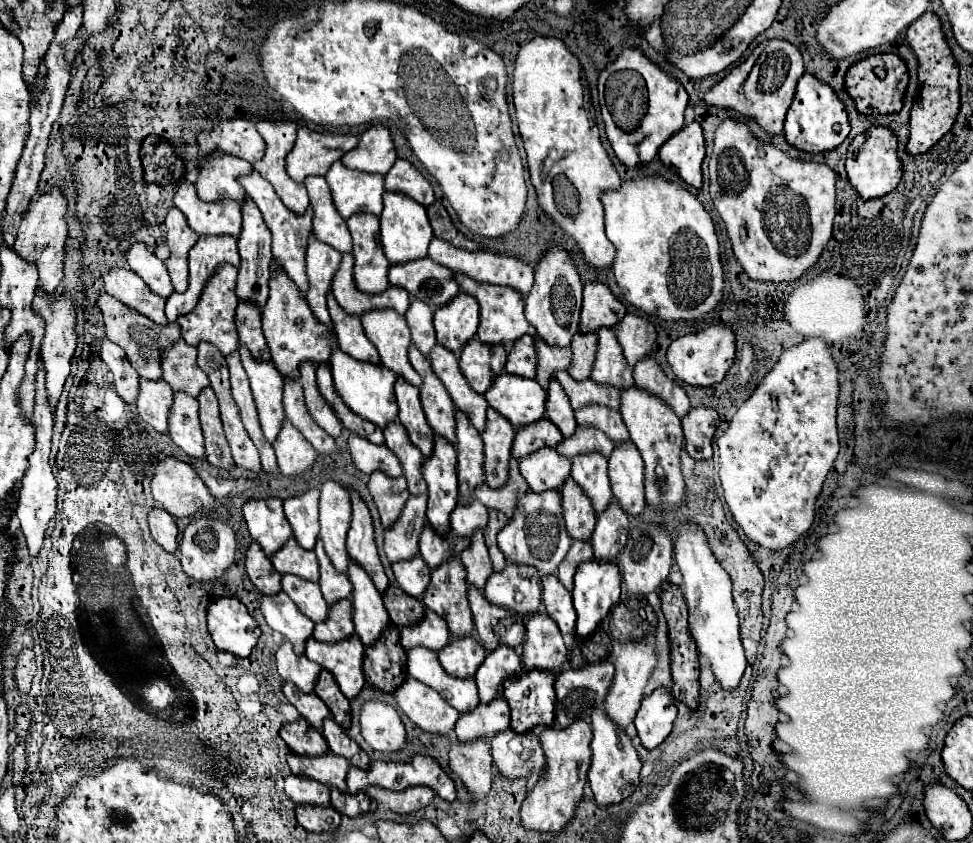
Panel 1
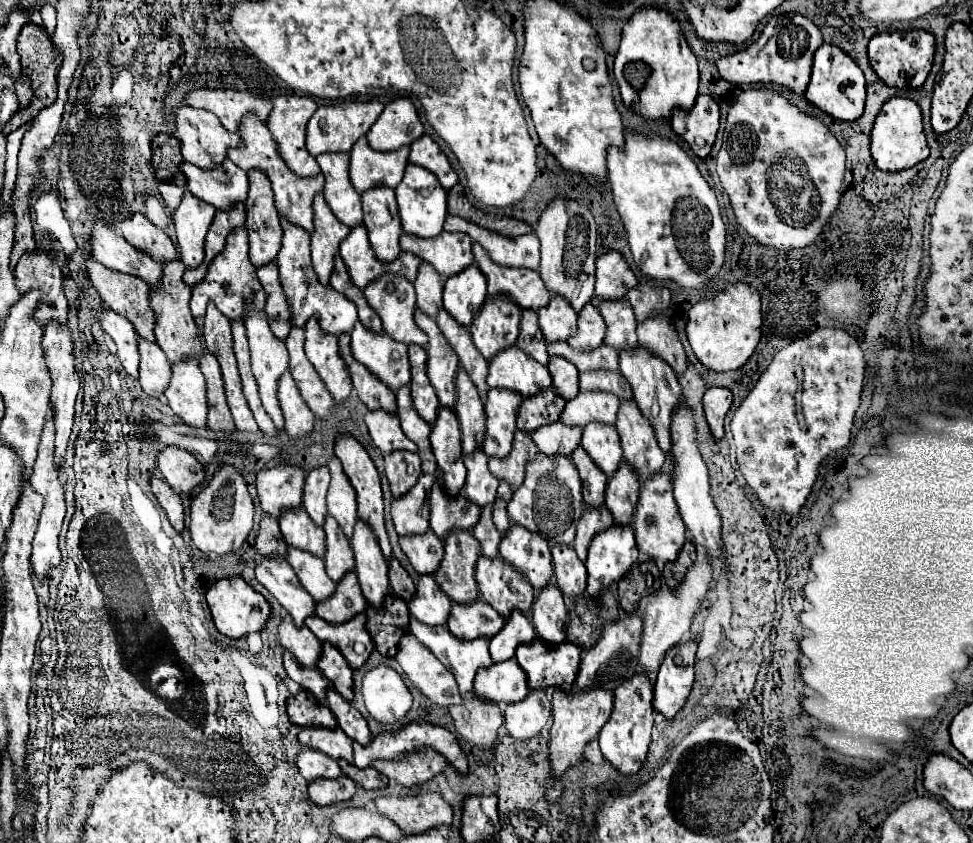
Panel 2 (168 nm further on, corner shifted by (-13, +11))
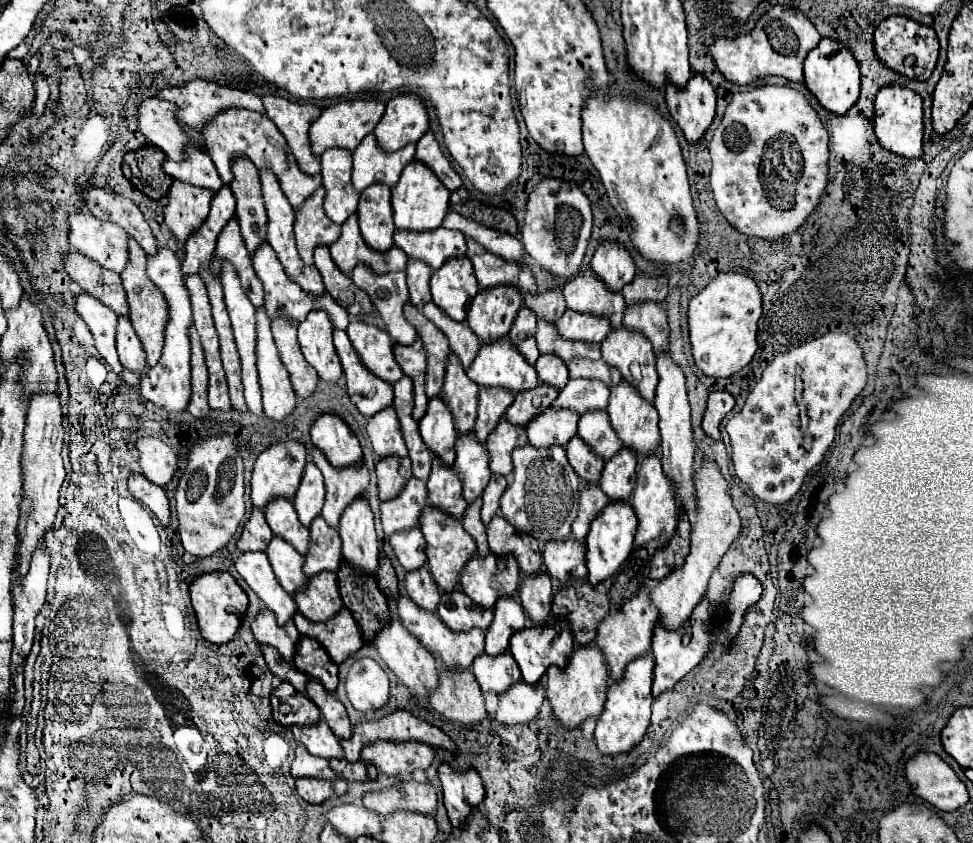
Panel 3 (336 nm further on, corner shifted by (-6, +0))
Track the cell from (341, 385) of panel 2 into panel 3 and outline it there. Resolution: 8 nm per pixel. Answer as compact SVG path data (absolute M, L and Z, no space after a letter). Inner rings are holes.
M312 310L298 326L298 340L304 358L322 380L336 382L342 376L340 358L332 344L334 324L324 310Z

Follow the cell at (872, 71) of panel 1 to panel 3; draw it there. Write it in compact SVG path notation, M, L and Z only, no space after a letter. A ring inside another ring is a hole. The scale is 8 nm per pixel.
M888 16L886 20L880 22L880 26L876 28L876 34L874 34L874 44L876 44L876 54L878 58L892 70L908 76L908 78L920 78L920 80L926 80L930 78L934 66L936 66L936 60L938 60L938 50L940 50L940 44L938 44L938 36L934 32L934 28L930 26L924 26L920 22L914 22L912 18L908 16ZM906 56L916 56L916 64L912 68L908 68L904 64Z

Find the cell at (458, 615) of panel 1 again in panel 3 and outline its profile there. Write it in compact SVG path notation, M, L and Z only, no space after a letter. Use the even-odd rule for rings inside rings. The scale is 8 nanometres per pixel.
M428 506L422 510L422 526L420 526L424 538L426 538L426 556L428 556L428 566L430 572L440 586L442 592L452 592L458 584L460 570L464 564L476 554L476 542L474 538L462 528L462 522L454 520L448 512L438 510L436 506Z

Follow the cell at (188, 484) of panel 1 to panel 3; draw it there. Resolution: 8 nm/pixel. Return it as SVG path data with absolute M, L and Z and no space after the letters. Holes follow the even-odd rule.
M150 436L136 440L134 448L140 452L138 462L142 466L142 474L150 482L164 488L172 480L172 476L178 468L178 458L176 458L174 450L166 442L158 440L158 438L150 438Z

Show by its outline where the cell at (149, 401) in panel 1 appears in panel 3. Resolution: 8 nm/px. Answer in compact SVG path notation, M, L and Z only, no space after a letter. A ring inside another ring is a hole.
M118 316L118 326L116 326L116 350L120 364L130 370L142 372L146 368L146 354L142 350L142 344L138 336L134 334L134 328L130 324L128 316Z

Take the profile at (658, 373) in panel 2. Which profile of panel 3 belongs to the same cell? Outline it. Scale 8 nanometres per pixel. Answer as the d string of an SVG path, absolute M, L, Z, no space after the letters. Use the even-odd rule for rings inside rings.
M620 326L602 340L600 348L602 358L610 366L616 366L622 372L622 378L634 388L638 388L638 392L652 402L658 384L658 374L654 350L646 336L642 332L626 330L626 326Z

